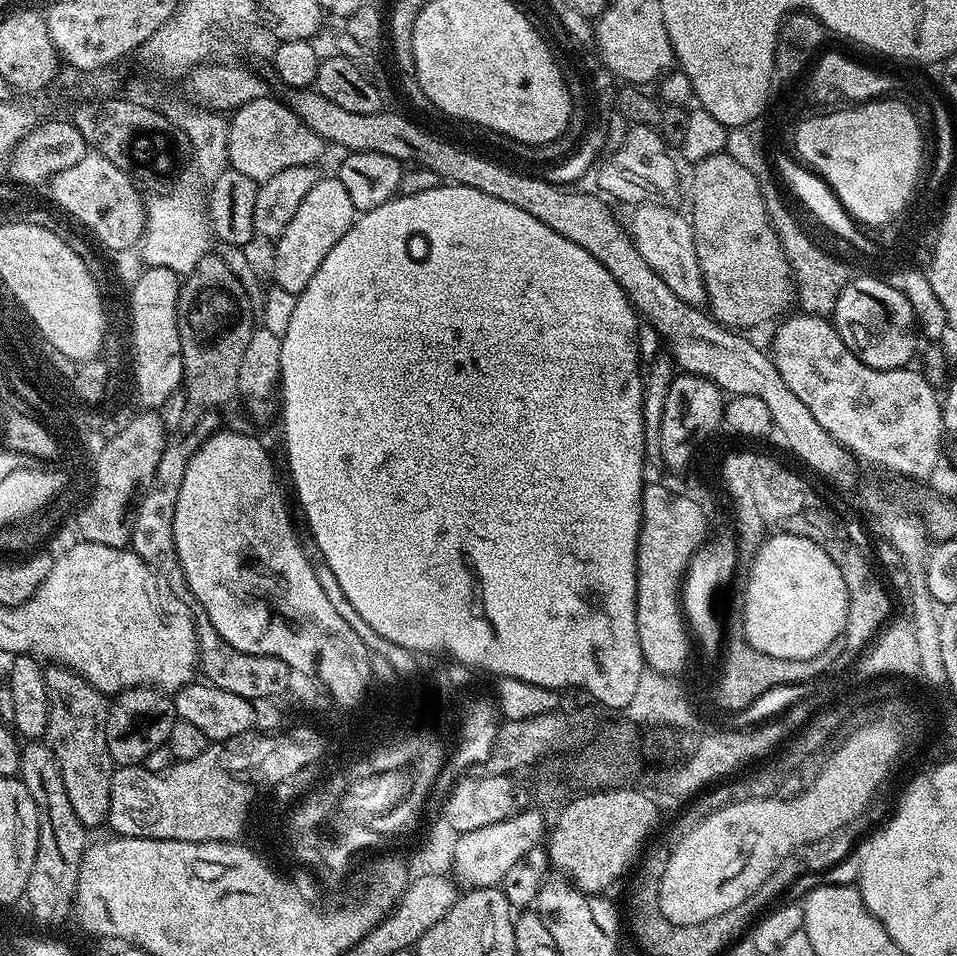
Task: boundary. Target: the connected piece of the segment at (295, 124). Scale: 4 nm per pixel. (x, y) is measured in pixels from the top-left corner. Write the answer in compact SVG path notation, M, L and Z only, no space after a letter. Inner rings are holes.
M269 95L250 101L230 116L228 163L238 174L246 174L246 178L257 182L274 178L278 170L290 170L290 166L315 165L326 151L324 140L303 124L283 99L274 99Z

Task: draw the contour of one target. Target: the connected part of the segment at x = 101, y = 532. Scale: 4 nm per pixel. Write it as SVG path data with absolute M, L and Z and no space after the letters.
M146 410L140 420L136 420L136 424L128 428L128 432L124 432L124 436L116 436L116 440L108 444L107 451L100 460L100 467L94 470L96 485L92 488L92 497L85 502L84 509L76 520L80 527L79 535L83 539L115 548L131 545L130 513L137 503L137 497L152 483L154 470L158 470L158 458L162 458L164 445L170 440L167 434L169 435L163 415L156 410Z

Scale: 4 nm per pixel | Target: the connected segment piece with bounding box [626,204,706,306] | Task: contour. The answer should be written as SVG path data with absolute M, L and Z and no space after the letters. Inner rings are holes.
M638 204L631 209L632 221L627 221L626 227L632 233L634 246L638 246L638 252L642 258L646 258L650 270L682 298L687 304L703 305L706 300L704 291L704 278L698 254L694 250L694 234L692 233L692 221L687 215L675 212L675 207L666 204Z

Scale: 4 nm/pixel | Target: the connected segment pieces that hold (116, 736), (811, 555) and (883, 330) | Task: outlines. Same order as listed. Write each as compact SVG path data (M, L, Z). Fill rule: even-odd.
M127 688L125 692L115 693L108 705L106 718L106 746L110 750L110 758L116 766L143 765L146 754L165 747L170 738L170 730L174 730L178 717L173 697L158 688Z
M781 532L769 535L761 543L750 564L748 585L742 588L745 596L744 639L754 650L774 658L808 659L821 654L846 626L848 604L846 582L826 550L822 550L813 537Z
M860 276L849 279L842 294L836 299L834 323L842 342L866 366L878 370L902 368L913 363L912 355L916 352L918 329L914 310L906 302L902 290L894 290L887 279L879 280L876 276Z

